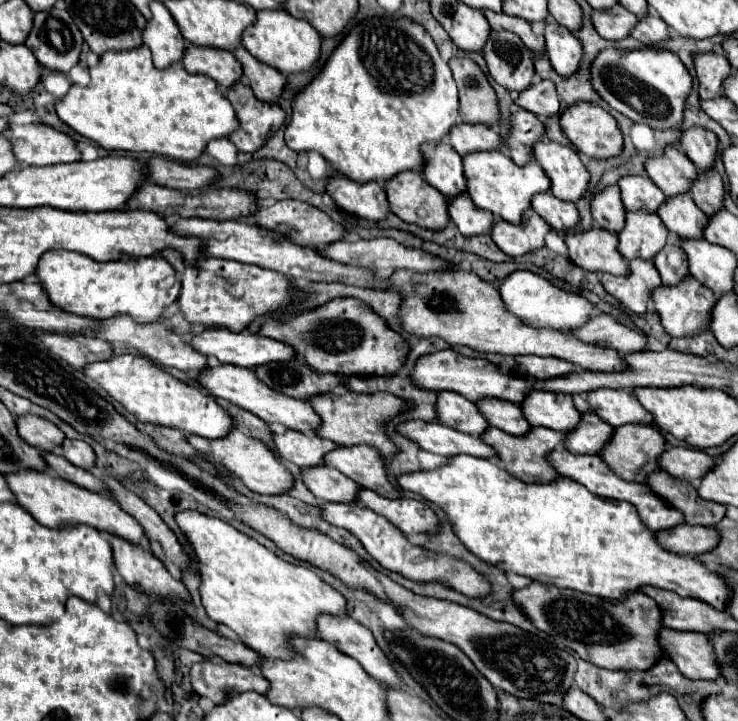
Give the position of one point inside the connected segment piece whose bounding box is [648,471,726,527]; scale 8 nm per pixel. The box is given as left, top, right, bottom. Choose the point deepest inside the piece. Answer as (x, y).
(682, 495)

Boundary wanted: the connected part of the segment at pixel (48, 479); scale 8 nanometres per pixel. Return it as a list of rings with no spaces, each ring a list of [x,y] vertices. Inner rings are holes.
[[[18,471],[16,475],[6,475],[8,489],[14,493],[16,503],[26,509],[40,525],[60,527],[60,525],[90,525],[98,531],[118,535],[130,543],[144,543],[144,531],[136,519],[126,515],[116,501],[102,493],[82,489],[70,481],[64,481],[50,471]]]

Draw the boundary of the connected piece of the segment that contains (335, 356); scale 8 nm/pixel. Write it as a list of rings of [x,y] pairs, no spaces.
[[[334,299],[314,311],[304,311],[284,323],[266,319],[260,335],[282,341],[296,349],[296,361],[320,373],[346,377],[384,377],[398,375],[408,357],[406,339],[392,331],[386,321],[358,299]]]

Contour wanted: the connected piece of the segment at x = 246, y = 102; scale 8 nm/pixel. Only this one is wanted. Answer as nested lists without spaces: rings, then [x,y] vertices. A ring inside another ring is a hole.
[[[240,81],[238,87],[226,91],[226,99],[232,103],[240,127],[228,135],[228,139],[236,145],[238,151],[256,151],[264,145],[264,141],[280,129],[286,119],[286,113],[278,103],[264,103],[256,99],[252,89]]]

